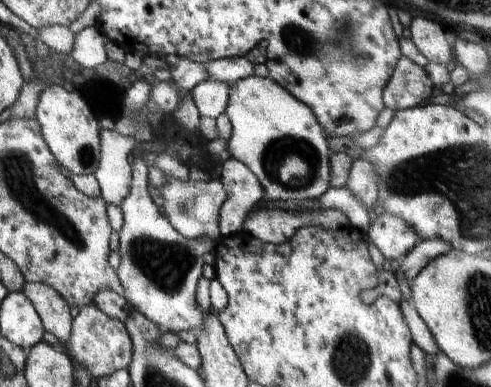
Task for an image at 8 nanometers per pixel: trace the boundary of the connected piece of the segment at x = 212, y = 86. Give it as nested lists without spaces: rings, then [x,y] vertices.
[[[206,79],[199,82],[190,94],[198,107],[199,114],[218,118],[225,112],[229,101],[230,85],[217,80]]]

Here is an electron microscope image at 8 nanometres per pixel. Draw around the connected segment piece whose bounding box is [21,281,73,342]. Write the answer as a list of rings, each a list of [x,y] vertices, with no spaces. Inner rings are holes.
[[[25,281],[21,291],[36,309],[44,330],[54,334],[62,342],[68,342],[72,334],[73,319],[65,298],[44,283]]]

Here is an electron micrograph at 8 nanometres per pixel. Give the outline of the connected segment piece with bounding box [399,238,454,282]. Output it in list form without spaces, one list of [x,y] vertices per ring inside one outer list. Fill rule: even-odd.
[[[439,238],[424,239],[400,260],[399,269],[411,280],[430,262],[440,255],[448,254],[453,246]]]

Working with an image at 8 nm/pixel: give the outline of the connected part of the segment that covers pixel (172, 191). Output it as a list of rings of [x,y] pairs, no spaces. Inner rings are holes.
[[[169,176],[168,182],[160,192],[164,198],[162,212],[166,214],[168,222],[180,235],[187,239],[197,239],[200,236],[209,236],[211,233],[209,237],[215,241],[221,237],[213,229],[218,222],[220,207],[229,196],[219,180],[212,178],[210,181],[193,181],[189,178],[186,182],[182,182],[176,177]]]

